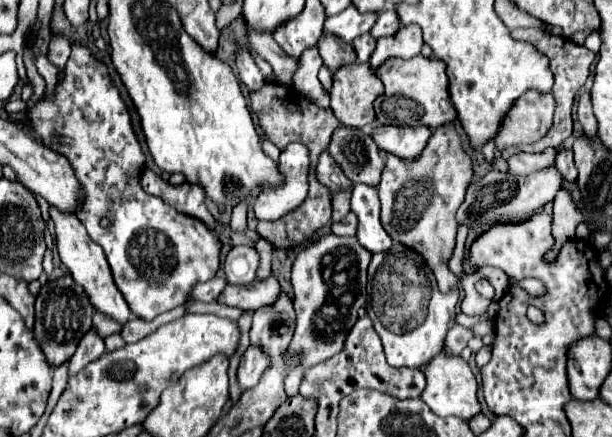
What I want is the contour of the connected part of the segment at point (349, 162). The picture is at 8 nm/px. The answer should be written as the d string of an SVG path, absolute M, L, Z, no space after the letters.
M339 126L331 134L329 154L345 172L351 182L361 184L379 184L379 176L383 170L383 158L375 140L365 134L361 128Z

